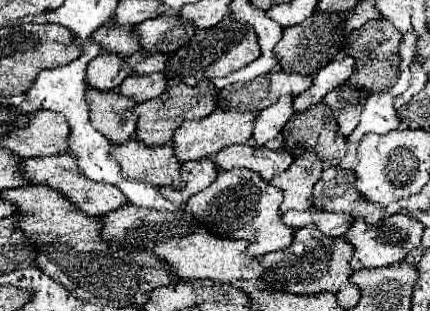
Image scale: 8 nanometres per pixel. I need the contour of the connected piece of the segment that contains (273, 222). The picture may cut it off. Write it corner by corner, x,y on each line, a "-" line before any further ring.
234,168
230,172
220,172
218,178
206,190
188,198
184,210
190,212
200,224
208,228
210,234
218,238
246,240
248,242
246,254
260,258
268,252
284,250
292,242
294,230
278,222
280,202
282,202
282,190
276,190
250,170

